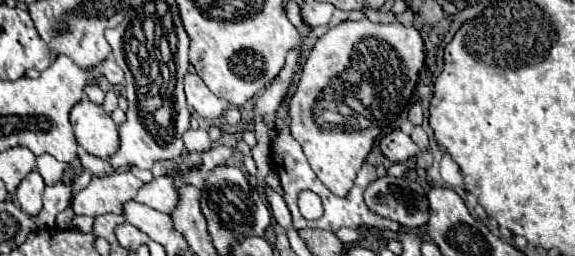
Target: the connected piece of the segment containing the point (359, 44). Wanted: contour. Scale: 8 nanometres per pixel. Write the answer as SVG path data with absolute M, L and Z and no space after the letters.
M368 19L360 21L342 21L332 25L314 45L302 75L296 93L290 97L290 131L298 137L304 153L310 161L312 171L320 181L338 197L346 197L354 185L356 173L368 157L374 139L382 133L384 121L396 119L406 105L412 101L412 93L418 83L418 73L424 67L424 41L416 27L400 23L372 23Z

